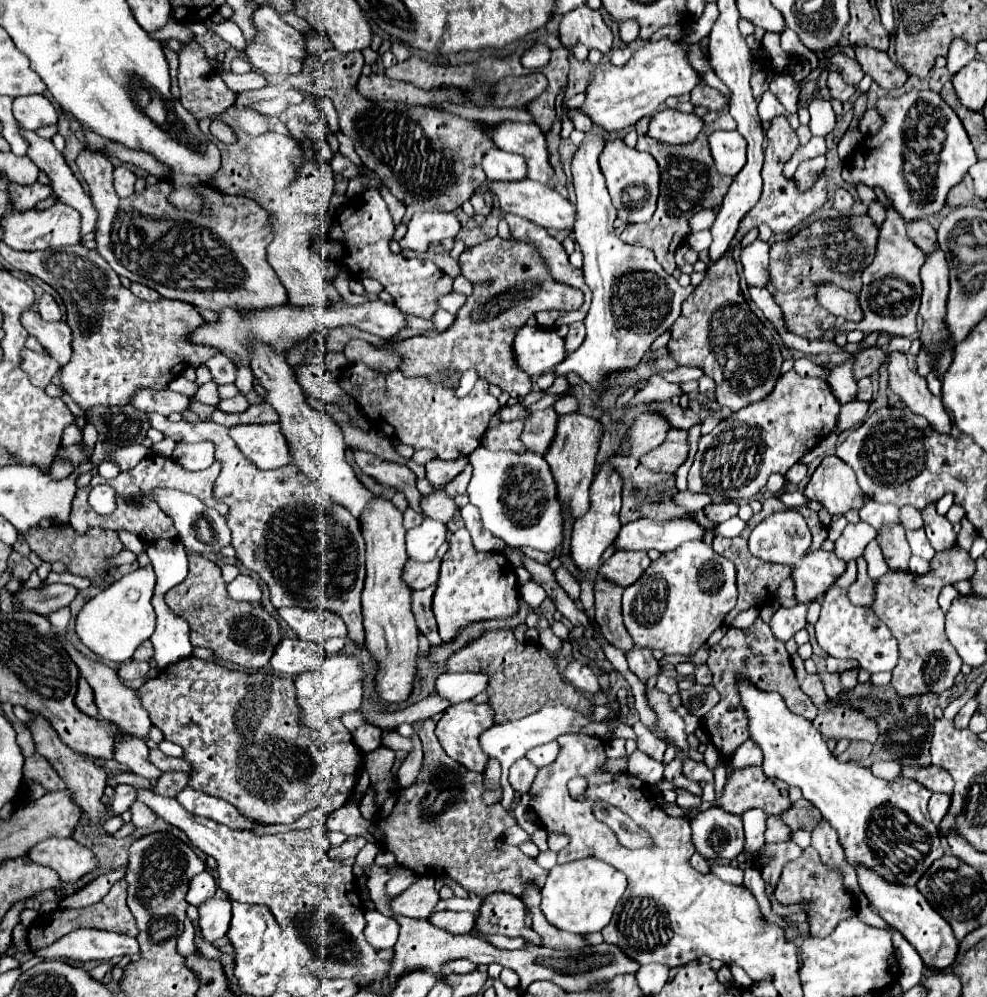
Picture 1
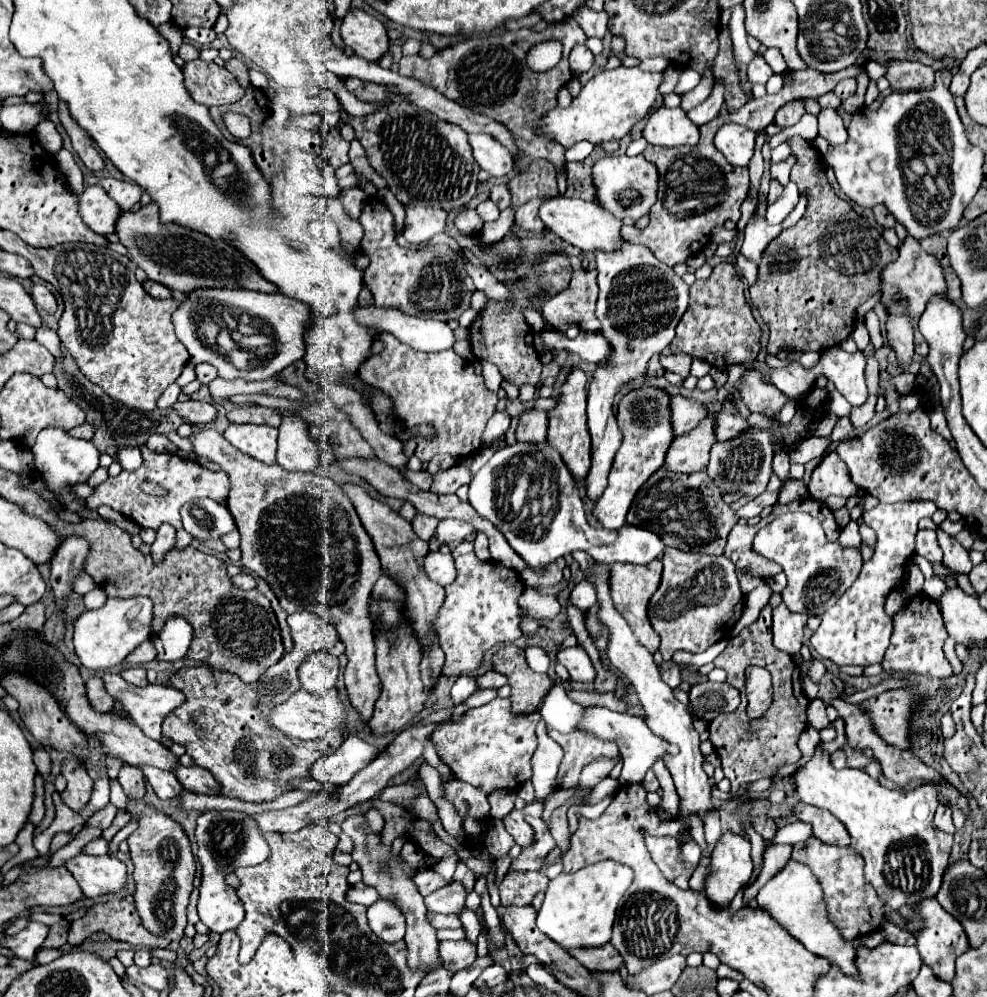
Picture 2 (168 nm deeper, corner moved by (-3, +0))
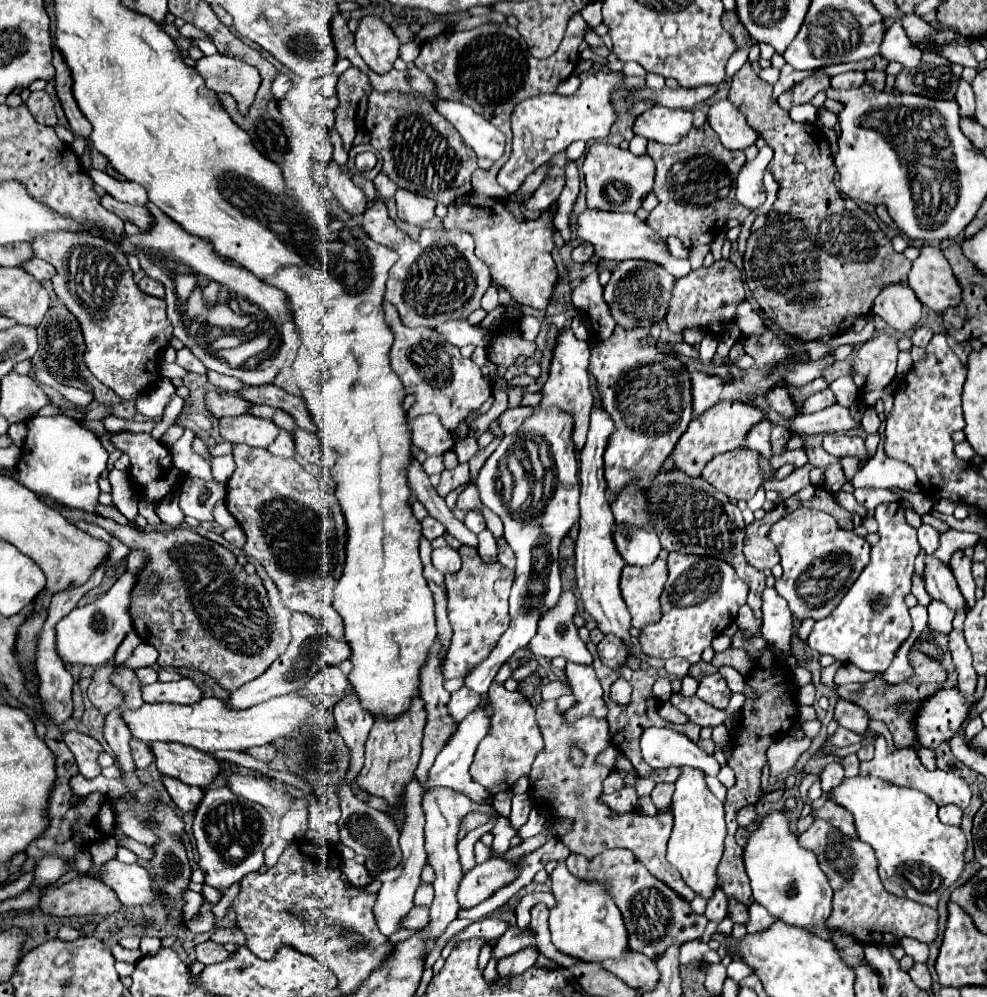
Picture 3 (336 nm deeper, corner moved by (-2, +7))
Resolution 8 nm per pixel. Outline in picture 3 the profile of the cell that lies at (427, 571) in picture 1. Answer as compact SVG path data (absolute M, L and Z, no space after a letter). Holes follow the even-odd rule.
M451 546L433 550L433 566L435 566L439 572L443 572L443 574L457 572L457 570L461 568L461 560L459 560L457 550L453 550Z

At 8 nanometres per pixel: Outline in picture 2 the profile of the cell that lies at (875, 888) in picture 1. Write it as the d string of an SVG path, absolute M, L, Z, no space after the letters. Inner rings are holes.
M922 899L922 907L920 907L920 919L924 923L924 931L918 933L918 951L922 955L922 961L926 965L930 965L930 969L934 971L934 975L942 981L952 981L954 979L954 961L958 955L966 953L970 943L968 937L964 933L964 927L960 925L960 921L956 917L952 917L948 911L944 911L940 907L940 903L936 899Z

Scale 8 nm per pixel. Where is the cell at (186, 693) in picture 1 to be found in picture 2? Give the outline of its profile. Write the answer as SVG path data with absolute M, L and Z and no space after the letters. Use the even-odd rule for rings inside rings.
M294 613L288 617L288 625L294 639L292 651L252 685L242 683L240 677L232 673L212 671L208 667L180 669L168 683L186 695L186 703L166 717L162 733L184 745L196 765L208 769L216 777L222 785L222 795L226 797L256 803L272 801L290 779L310 777L308 769L320 759L312 741L296 741L272 731L266 717L272 703L282 703L300 689L298 667L308 655L328 651L340 657L344 653L344 645L340 643L336 629L314 613Z

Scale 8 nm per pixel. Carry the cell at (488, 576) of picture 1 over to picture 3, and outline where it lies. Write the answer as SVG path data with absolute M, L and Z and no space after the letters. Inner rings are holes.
M461 546L459 556L463 560L461 570L445 576L447 602L449 602L447 614L449 614L449 622L453 628L453 638L451 638L451 644L449 644L445 660L443 660L445 678L465 676L467 668L481 664L495 650L501 634L509 626L507 598L509 598L509 590L511 590L511 584L515 578L515 572L507 570L499 562L485 564L479 558L477 548L473 548L473 546Z

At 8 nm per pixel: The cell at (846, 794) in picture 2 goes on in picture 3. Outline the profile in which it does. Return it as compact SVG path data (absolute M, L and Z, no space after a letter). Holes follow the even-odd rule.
M857 776L857 778L843 778L839 786L827 792L827 800L841 804L853 814L857 838L861 842L867 842L875 850L879 862L879 878L887 892L937 908L939 896L951 888L951 884L959 878L963 870L965 864L963 852L967 840L961 828L941 824L941 820L937 818L937 804L927 794L911 788L899 788L873 776Z

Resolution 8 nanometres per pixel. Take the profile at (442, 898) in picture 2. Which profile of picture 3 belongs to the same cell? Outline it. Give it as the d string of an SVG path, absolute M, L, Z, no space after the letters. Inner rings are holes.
M491 858L469 870L459 882L457 902L459 908L473 908L483 902L491 892L509 884L515 878L515 868L507 860Z

